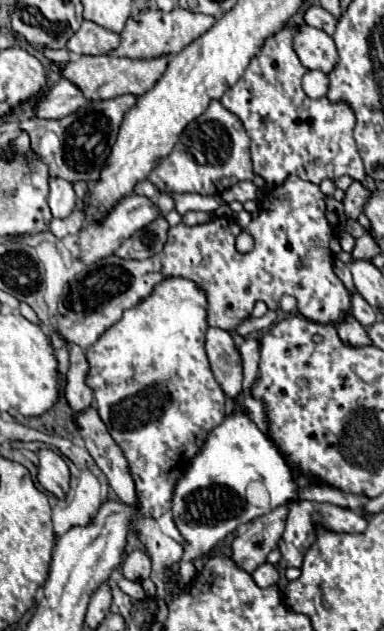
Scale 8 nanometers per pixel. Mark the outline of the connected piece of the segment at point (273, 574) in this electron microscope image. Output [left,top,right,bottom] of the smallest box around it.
[251,563,279,587]

